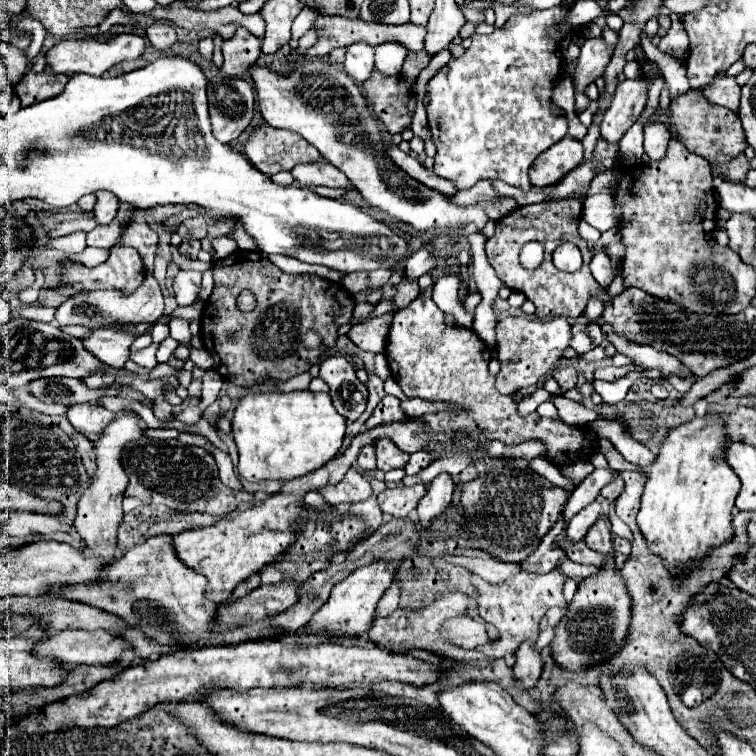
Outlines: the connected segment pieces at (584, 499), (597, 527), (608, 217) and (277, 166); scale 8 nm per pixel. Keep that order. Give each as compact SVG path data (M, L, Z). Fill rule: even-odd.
M595 468L595 470L571 492L571 496L569 496L567 504L565 504L565 510L563 510L565 522L571 520L571 516L575 516L575 512L579 512L579 510L585 508L587 504L591 504L591 502L597 498L599 490L601 490L605 484L609 484L617 474L619 474L619 472L613 470L613 468Z
M603 516L599 518L587 532L585 536L585 544L595 550L595 552L601 552L605 556L611 556L615 550L613 550L613 540L611 540L611 528L609 528L609 518Z
M611 194L587 196L583 200L583 220L601 233L614 227L613 196Z
M261 124L247 140L245 140L245 154L253 162L259 172L271 176L281 170L291 170L297 164L315 164L325 162L319 156L317 148L311 148L301 136L271 128Z

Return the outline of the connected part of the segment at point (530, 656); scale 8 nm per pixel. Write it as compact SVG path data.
M521 644L515 656L517 656L517 662L513 666L513 672L521 680L521 688L525 690L533 688L543 670L541 650L537 650L535 644Z

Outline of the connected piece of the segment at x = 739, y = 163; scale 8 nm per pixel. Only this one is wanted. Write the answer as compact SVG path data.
M737 156L735 160L731 160L727 166L719 166L719 168L713 168L713 174L727 174L731 180L735 180L737 184L741 180L745 180L745 174L749 170L749 160L745 156Z

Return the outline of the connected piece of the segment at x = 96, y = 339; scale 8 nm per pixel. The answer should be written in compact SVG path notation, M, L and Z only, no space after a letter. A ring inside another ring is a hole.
M101 328L101 330L91 330L87 338L83 338L85 348L93 350L93 354L107 366L121 368L129 360L129 346L131 342L139 336L135 330L111 330L111 328Z

